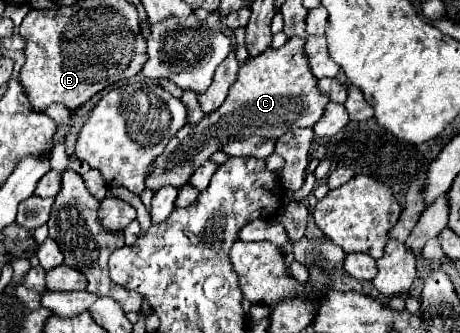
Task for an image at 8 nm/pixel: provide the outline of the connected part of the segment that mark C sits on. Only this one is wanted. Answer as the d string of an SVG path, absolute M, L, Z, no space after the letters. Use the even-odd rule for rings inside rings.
M291 37L283 47L267 49L259 57L245 61L225 103L215 113L205 115L199 125L185 125L167 143L165 151L157 157L155 171L147 177L147 187L159 191L163 185L187 185L193 171L229 139L247 139L255 133L261 137L281 137L297 127L313 127L321 119L329 97L317 89L317 77L309 69L303 47L305 39Z

